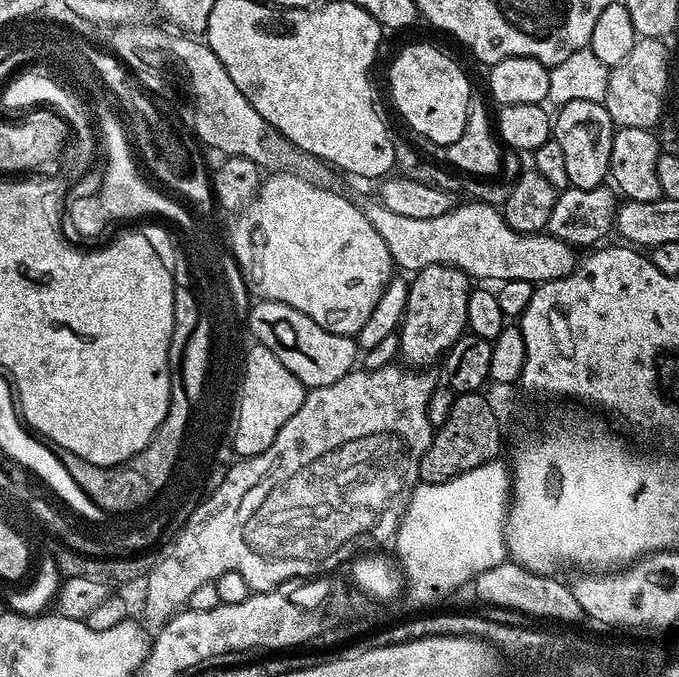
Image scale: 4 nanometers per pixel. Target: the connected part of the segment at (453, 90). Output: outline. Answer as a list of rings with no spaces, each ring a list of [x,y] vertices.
[[[432,44],[406,45],[388,68],[388,88],[392,91],[393,106],[422,139],[447,146],[462,138],[474,88],[459,62],[451,60],[442,49]]]

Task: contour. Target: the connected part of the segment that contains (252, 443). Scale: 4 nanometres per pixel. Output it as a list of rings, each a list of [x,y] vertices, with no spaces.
[[[253,343],[245,353],[245,362],[248,364],[248,380],[244,380],[242,398],[240,400],[240,429],[237,432],[236,444],[240,448],[239,457],[257,456],[262,454],[278,438],[278,430],[298,414],[304,405],[306,389],[266,346]]]

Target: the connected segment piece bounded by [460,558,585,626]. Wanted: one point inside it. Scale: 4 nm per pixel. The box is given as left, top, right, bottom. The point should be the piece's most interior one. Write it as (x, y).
(508, 585)

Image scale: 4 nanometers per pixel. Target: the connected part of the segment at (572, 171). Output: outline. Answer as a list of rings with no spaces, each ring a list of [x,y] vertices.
[[[566,102],[555,109],[554,119],[552,121],[552,139],[556,140],[558,142],[558,147],[562,149],[562,158],[566,161],[566,178],[568,179],[571,187],[581,188],[582,190],[590,190],[591,188],[601,187],[601,185],[609,179],[608,167],[610,166],[610,146],[614,142],[615,133],[616,128],[614,127],[610,114],[606,110],[606,106],[604,104],[599,104],[598,102]]]

